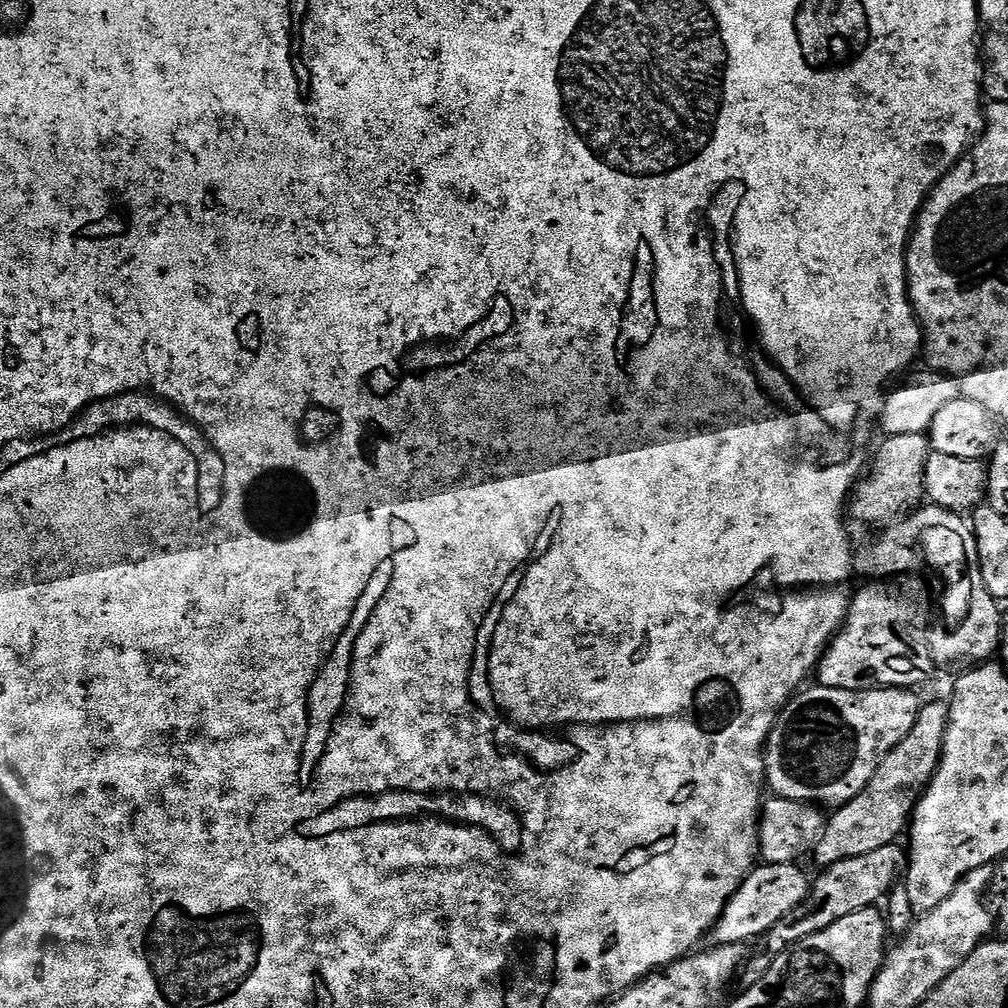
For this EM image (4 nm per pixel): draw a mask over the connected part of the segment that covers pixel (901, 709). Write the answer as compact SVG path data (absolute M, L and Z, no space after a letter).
M819 686L807 688L805 687L803 690L797 692L788 701L788 705L780 711L780 717L776 720L775 726L770 730L768 742L764 750L764 778L767 787L771 791L773 788L773 793L776 796L781 796L787 800L804 800L808 804L817 806L825 806L824 804L832 804L831 806L849 804L867 786L870 778L874 778L874 774L881 762L886 758L886 754L890 754L890 750L894 750L894 746L898 746L912 733L914 722L918 718L922 707L922 700L916 697L917 693L915 691L907 688L871 688L869 692L838 690L837 688L822 688Z

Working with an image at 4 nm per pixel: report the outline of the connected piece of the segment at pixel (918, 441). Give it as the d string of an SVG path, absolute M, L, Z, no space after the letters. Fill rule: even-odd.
M898 434L883 441L884 449L875 453L870 471L857 483L850 496L850 516L864 524L884 524L899 521L921 507L925 499L924 479L930 445L925 434Z

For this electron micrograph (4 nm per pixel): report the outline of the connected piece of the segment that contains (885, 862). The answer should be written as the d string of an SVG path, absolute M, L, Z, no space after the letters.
M899 843L878 846L878 850L870 850L870 854L834 862L821 872L824 873L817 880L815 877L811 881L806 899L797 908L790 910L790 914L786 914L782 922L774 922L768 933L755 941L757 956L747 957L746 967L742 972L745 985L751 986L763 980L774 957L790 950L790 946L802 942L802 938L826 930L826 926L838 922L838 918L846 918L846 914L854 914L863 908L879 905L896 882L905 875L906 852Z

